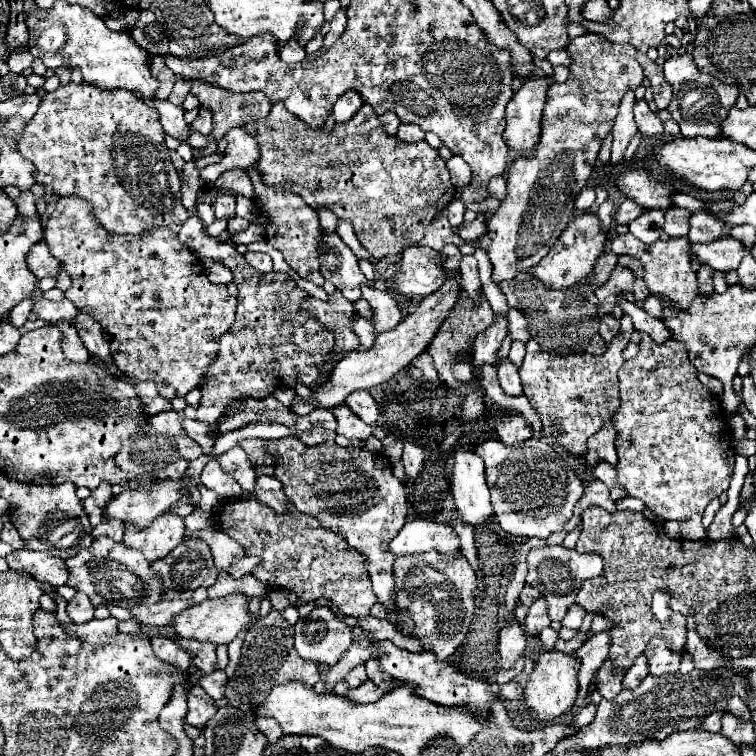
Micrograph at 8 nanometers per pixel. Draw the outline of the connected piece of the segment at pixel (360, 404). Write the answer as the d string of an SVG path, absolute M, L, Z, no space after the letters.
M366 390L352 392L344 404L346 404L356 416L360 416L360 418L362 418L364 422L368 422L368 424L374 424L376 418L378 418L378 404L374 402L372 394L366 392Z

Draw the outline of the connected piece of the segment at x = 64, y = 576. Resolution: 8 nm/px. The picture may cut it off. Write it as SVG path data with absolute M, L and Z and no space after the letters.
M16 550L6 556L6 562L12 570L26 572L38 582L48 582L52 586L62 586L68 580L68 568L62 558L50 556L48 552L34 550Z

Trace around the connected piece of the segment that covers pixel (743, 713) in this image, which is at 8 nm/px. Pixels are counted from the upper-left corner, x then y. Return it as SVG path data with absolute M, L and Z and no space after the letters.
M734 696L730 702L728 702L728 708L726 708L728 712L732 712L734 716L740 716L740 718L750 718L750 712L748 712L748 708L746 708L746 704L744 704L744 700L740 698L740 696Z

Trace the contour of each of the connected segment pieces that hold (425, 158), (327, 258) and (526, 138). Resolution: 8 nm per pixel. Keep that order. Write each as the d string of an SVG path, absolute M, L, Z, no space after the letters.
M276 102L266 118L256 120L254 138L260 146L260 160L252 168L260 174L264 186L282 188L284 182L290 180L292 192L302 196L308 206L326 206L338 218L350 220L360 244L376 260L396 256L406 246L416 246L424 238L424 228L434 220L436 212L442 212L456 198L456 188L450 182L448 168L438 150L430 148L424 140L408 144L396 136L388 136L368 104L364 104L348 124L334 126L334 130L328 132L312 130L298 116L290 114L284 104Z
M324 234L320 244L320 274L330 280L336 290L350 302L362 298L360 284L370 284L366 276L358 268L358 258L350 250L350 246L336 234Z
M554 66L554 74L546 78L526 78L524 84L514 92L506 106L506 130L504 142L508 148L532 150L540 136L540 116L544 96L550 84L564 82L568 78L566 66Z

